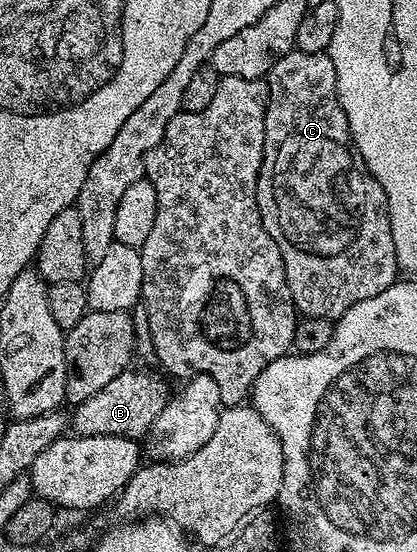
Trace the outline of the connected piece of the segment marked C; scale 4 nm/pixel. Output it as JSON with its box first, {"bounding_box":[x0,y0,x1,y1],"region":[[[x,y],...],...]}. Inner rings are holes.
{"bounding_box":[257,51,399,320],"region":[[[289,51],[269,69],[267,81],[269,83],[269,103],[267,104],[267,116],[265,117],[265,151],[263,152],[261,171],[257,177],[257,207],[259,208],[261,223],[265,231],[273,237],[279,252],[283,256],[287,286],[298,315],[306,318],[336,320],[344,316],[347,308],[359,304],[359,300],[371,300],[371,296],[379,296],[379,292],[391,288],[393,283],[398,281],[399,267],[395,256],[395,240],[391,236],[387,196],[383,192],[379,180],[375,180],[373,173],[365,167],[365,161],[361,159],[361,155],[358,154],[357,148],[353,144],[353,137],[349,131],[349,121],[337,99],[335,66],[328,53]]]}

